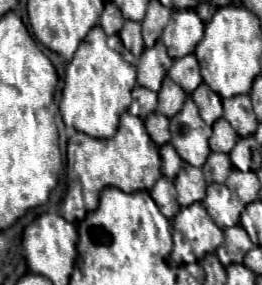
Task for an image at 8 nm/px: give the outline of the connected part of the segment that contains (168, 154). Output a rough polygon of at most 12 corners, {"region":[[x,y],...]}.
{"region":[[171,144],[161,150],[161,172],[173,180],[181,170],[179,154]]}

